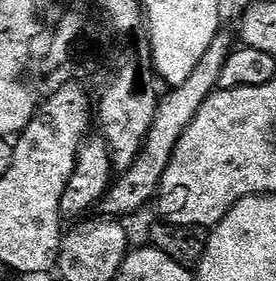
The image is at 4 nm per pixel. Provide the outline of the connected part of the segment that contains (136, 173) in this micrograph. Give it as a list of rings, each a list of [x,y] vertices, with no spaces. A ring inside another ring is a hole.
[[[226,29],[219,30],[212,45],[208,45],[208,53],[204,53],[204,57],[200,57],[200,65],[196,65],[196,69],[192,69],[192,77],[188,77],[188,81],[184,81],[184,85],[165,92],[167,95],[159,101],[158,108],[154,111],[150,132],[145,132],[142,150],[139,151],[132,166],[125,168],[117,176],[116,182],[106,192],[106,198],[100,204],[101,210],[106,210],[103,212],[107,216],[130,215],[133,211],[140,210],[149,199],[151,202],[157,196],[158,186],[162,184],[162,178],[168,169],[168,161],[172,161],[172,153],[176,149],[180,137],[186,132],[188,125],[192,125],[200,105],[204,105],[204,101],[208,101],[210,94],[218,90],[224,61],[236,47],[235,36],[231,32],[230,35]]]

